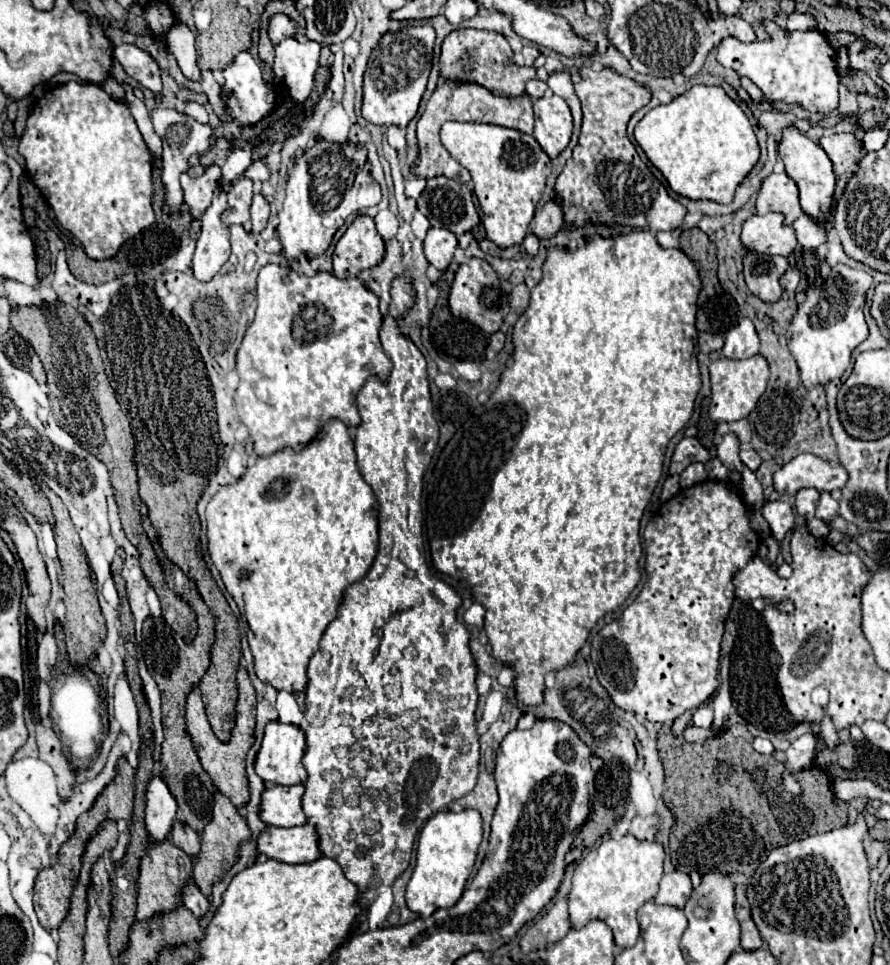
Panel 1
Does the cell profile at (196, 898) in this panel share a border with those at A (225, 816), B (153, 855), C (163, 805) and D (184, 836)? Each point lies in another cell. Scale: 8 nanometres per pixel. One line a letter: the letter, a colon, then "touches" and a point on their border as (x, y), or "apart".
A: touches (200, 890)
B: touches (181, 889)
C: apart
D: apart

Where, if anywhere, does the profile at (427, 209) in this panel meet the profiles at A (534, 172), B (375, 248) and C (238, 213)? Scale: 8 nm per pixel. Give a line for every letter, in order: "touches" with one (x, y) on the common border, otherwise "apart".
A: touches (479, 213)
B: apart
C: apart

